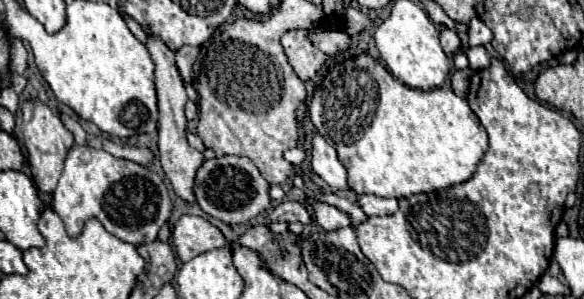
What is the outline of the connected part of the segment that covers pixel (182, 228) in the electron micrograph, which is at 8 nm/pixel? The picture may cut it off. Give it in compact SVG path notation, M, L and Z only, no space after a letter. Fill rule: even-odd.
M182 216L172 230L172 236L182 262L214 248L232 246L224 234L202 216Z

